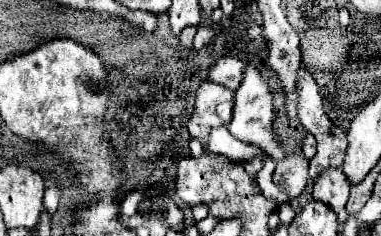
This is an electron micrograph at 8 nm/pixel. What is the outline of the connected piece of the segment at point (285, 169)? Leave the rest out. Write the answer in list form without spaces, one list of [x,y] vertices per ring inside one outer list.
[[[289,153],[283,161],[277,163],[275,173],[273,173],[273,181],[283,181],[287,187],[287,193],[291,199],[297,199],[305,185],[307,185],[307,159],[303,157],[303,153]]]

